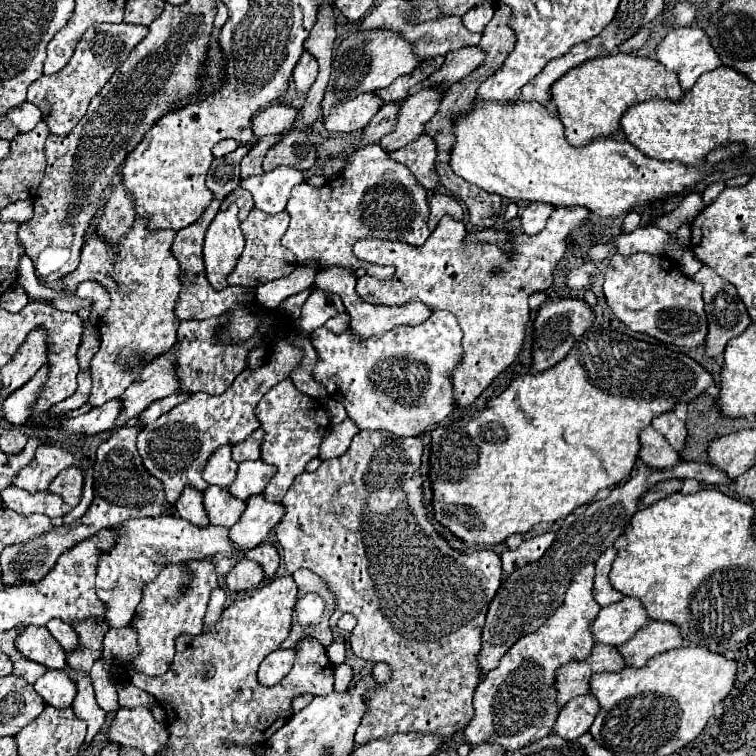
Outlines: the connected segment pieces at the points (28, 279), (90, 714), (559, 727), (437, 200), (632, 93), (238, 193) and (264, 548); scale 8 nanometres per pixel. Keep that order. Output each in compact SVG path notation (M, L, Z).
M27 255L20 258L17 283L24 287L27 294L34 299L51 302L56 298L65 296L63 290L54 290L40 283L33 262Z
M68 669L68 675L72 675L72 679L76 679L78 685L78 695L72 703L72 709L76 711L76 715L80 719L84 719L88 723L88 733L86 733L86 745L92 741L92 737L100 731L100 727L106 721L106 713L104 709L96 703L96 695L90 683L90 675L88 673L80 673L74 669Z
M592 693L570 699L564 705L564 709L554 725L554 733L558 733L564 739L572 739L572 741L578 739L592 725L592 719L596 719L598 709L600 709L600 703L596 703L596 699L592 699Z
M436 193L430 197L430 219L428 219L428 227L430 231L436 229L438 221L444 217L444 215L450 215L452 219L462 219L462 205L450 197L450 195L444 195L444 193Z
M614 53L608 57L600 57L600 59L592 59L588 63L582 63L574 69L570 69L564 77L560 77L554 85L552 85L552 99L558 107L558 117L564 125L564 133L570 145L582 147L592 143L594 139L600 137L610 137L616 131L620 131L620 119L624 115L624 111L628 111L628 107L632 107L634 103L640 101L648 101L648 99L666 99L666 101L680 101L684 97L684 91L678 83L678 75L668 71L662 63L648 59L648 57L634 57L634 55L624 55L624 53Z
M236 187L224 201L222 201L222 209L228 209L228 205L236 203L240 213L238 213L238 219L244 221L248 217L248 213L254 209L254 203L252 203L252 195L248 195L248 191L244 191L242 187Z
M260 543L258 547L250 549L244 557L250 559L250 561L256 561L256 563L264 569L266 579L272 579L274 573L276 573L276 569L278 569L278 565L280 565L278 551L276 551L276 547L270 545L270 543Z

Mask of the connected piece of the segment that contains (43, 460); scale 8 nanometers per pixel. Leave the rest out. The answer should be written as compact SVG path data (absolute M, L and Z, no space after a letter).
M40 445L36 449L36 457L28 467L24 467L14 479L16 487L22 487L30 493L46 491L52 479L66 467L74 463L74 455L56 445Z

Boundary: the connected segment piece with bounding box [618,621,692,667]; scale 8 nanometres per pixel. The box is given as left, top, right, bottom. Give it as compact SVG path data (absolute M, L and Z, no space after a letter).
M650 621L646 627L642 627L636 633L636 637L620 645L618 651L624 655L624 661L630 667L644 667L654 655L684 645L692 645L692 643L688 643L688 639L680 635L680 627L676 627L674 623Z

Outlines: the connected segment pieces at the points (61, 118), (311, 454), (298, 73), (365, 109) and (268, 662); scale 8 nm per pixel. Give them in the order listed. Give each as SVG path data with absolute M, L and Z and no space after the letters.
M102 23L102 25L90 27L80 39L72 59L66 63L62 71L54 75L44 75L28 87L28 101L40 107L42 119L48 123L54 135L68 135L74 129L74 125L86 113L90 99L106 85L112 73L126 61L130 51L146 35L148 35L148 27L128 25L128 23L118 23L118 25Z
M284 379L262 397L262 401L256 407L256 417L260 419L262 429L266 431L262 443L262 461L276 467L276 475L266 485L264 497L270 501L280 501L286 495L292 481L296 479L296 475L304 473L306 463L318 457L320 441L330 425L328 415L316 399L298 391L292 379Z
M304 51L302 57L300 57L300 61L298 61L296 67L294 67L294 85L296 85L296 93L304 97L306 91L312 87L316 75L318 75L318 63L316 63L316 59L314 59L308 51Z
M366 93L366 95L358 95L350 101L344 101L340 105L336 105L330 113L328 119L324 119L324 127L330 133L354 133L364 129L370 119L376 115L376 111L380 111L382 107L382 99L374 93Z
M300 639L294 647L290 649L278 649L274 653L270 653L262 663L260 663L260 669L258 669L258 681L262 685L276 685L280 683L280 679L284 679L288 675L288 671L292 669L292 663L296 659L296 651L298 651L298 645L302 643L304 639Z

